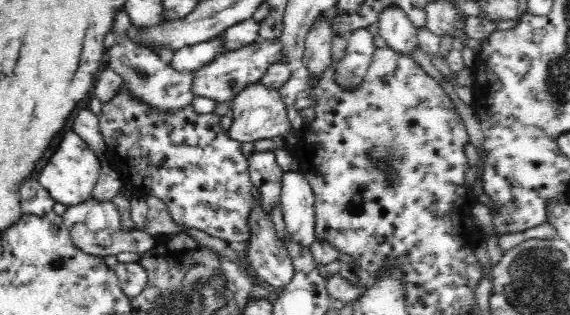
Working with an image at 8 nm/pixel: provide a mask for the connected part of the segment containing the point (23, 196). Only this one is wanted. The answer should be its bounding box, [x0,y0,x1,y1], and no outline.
[18,177,56,215]

